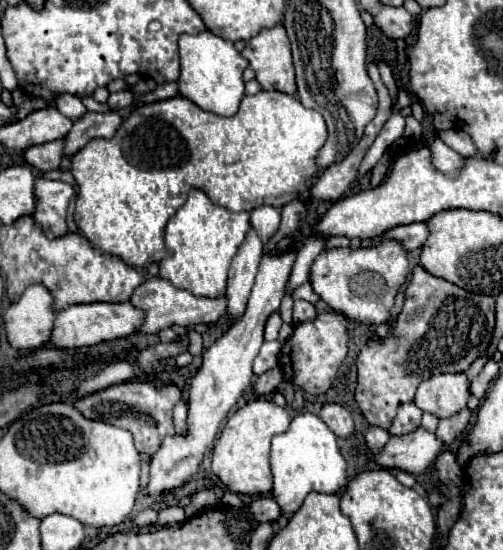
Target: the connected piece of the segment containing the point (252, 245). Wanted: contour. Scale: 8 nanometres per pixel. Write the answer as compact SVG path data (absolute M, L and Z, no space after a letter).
M251 228L229 268L227 292L225 292L229 322L235 322L245 312L261 256L263 256L263 242L257 236L257 232Z

